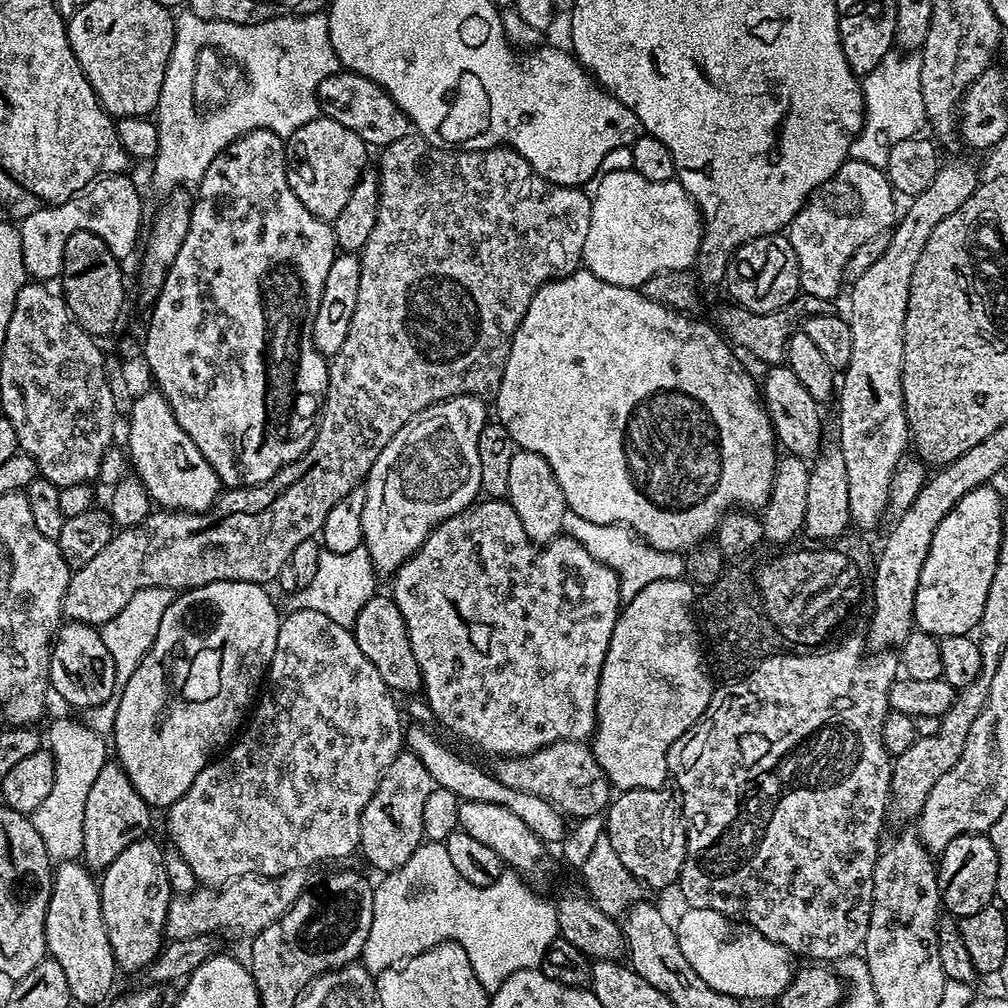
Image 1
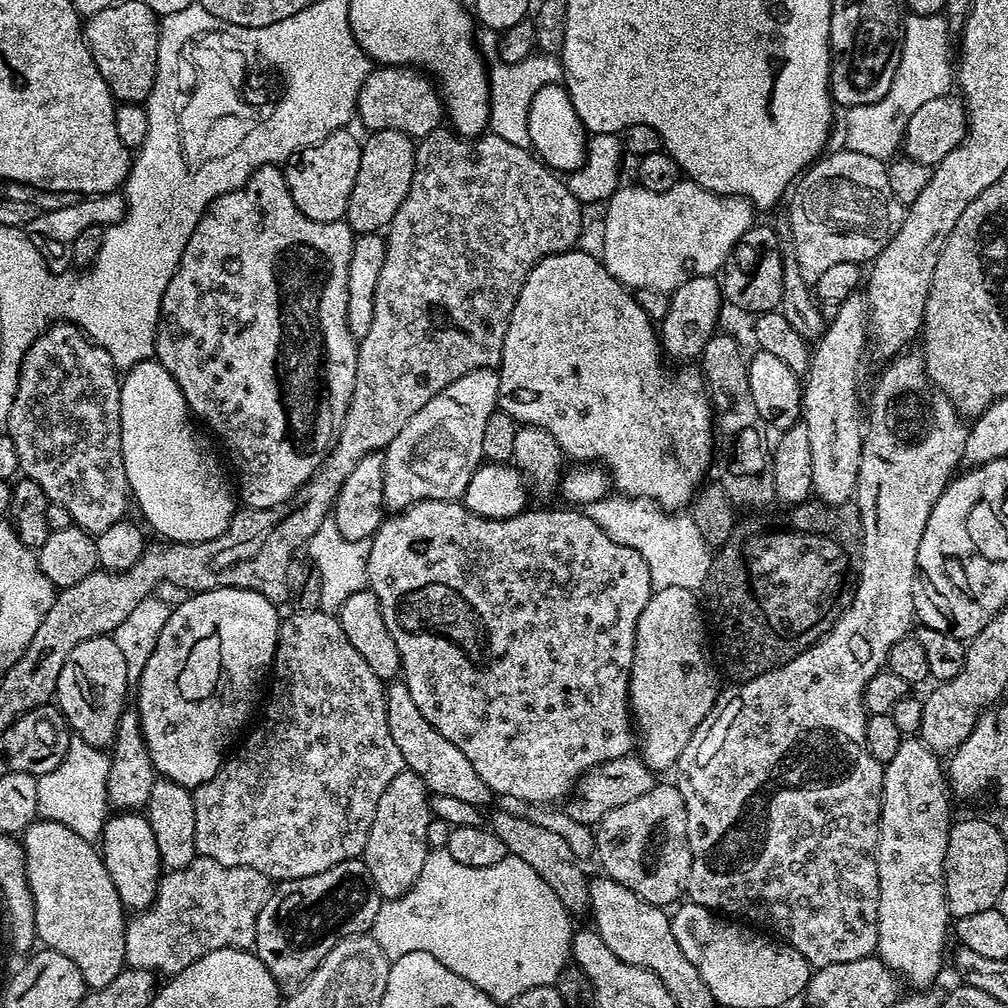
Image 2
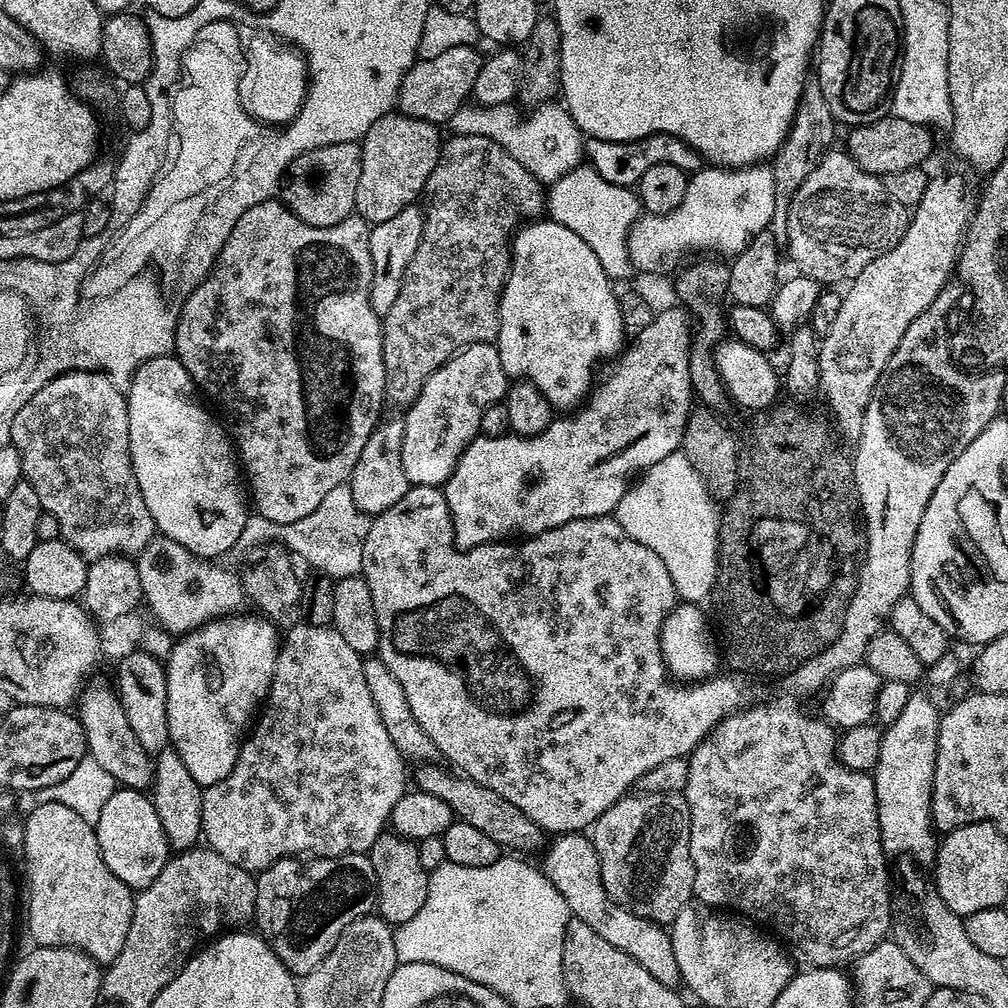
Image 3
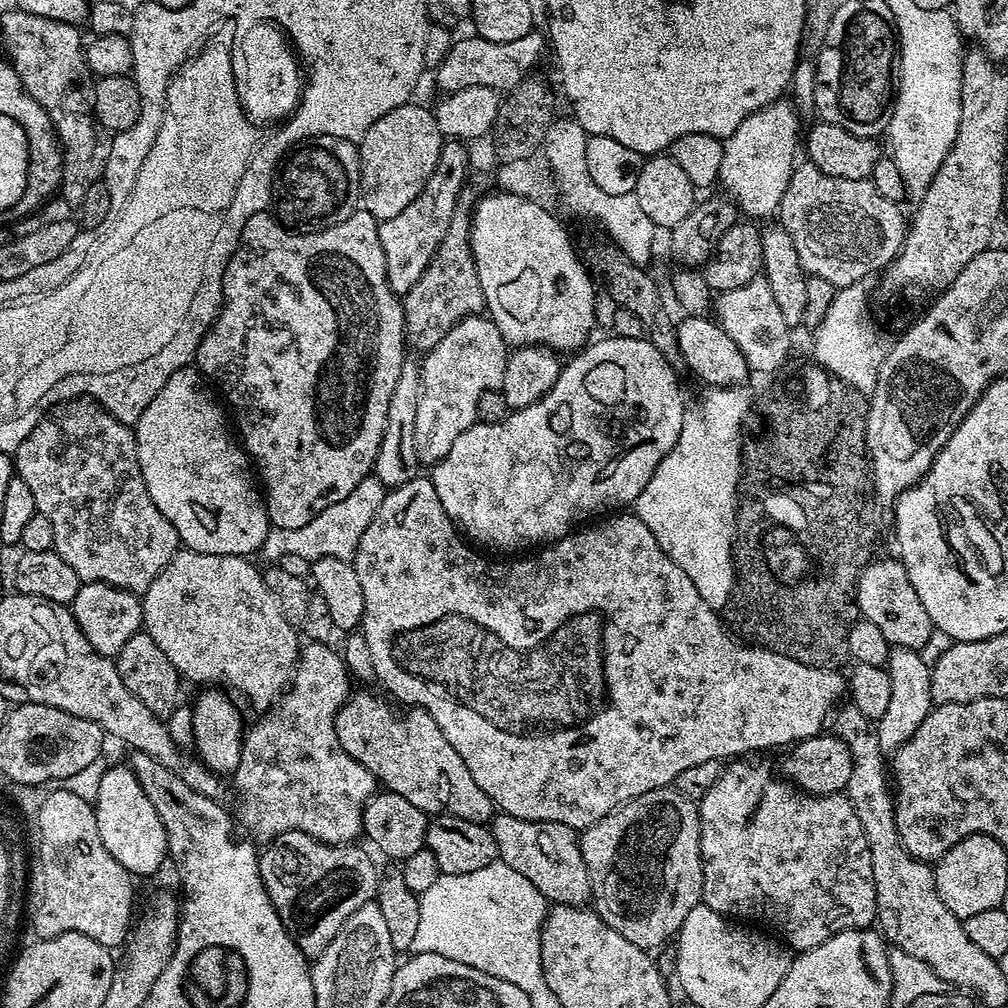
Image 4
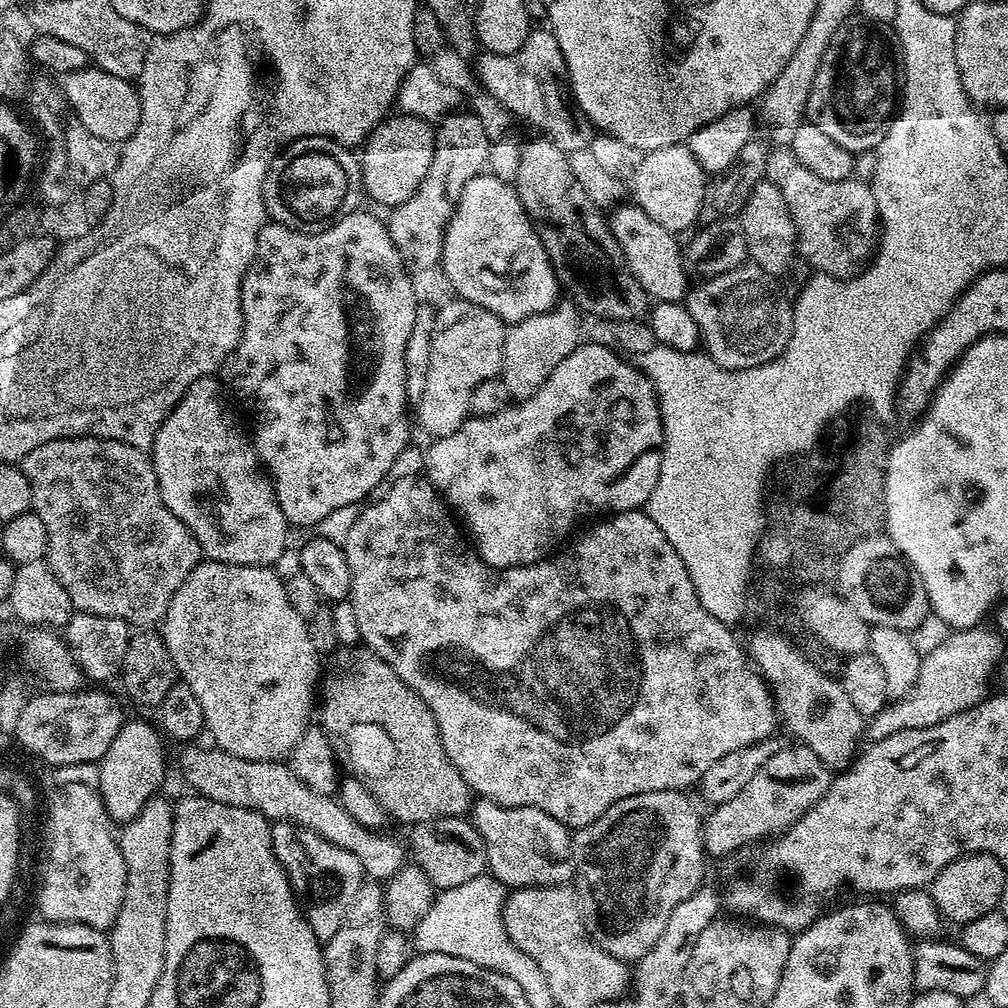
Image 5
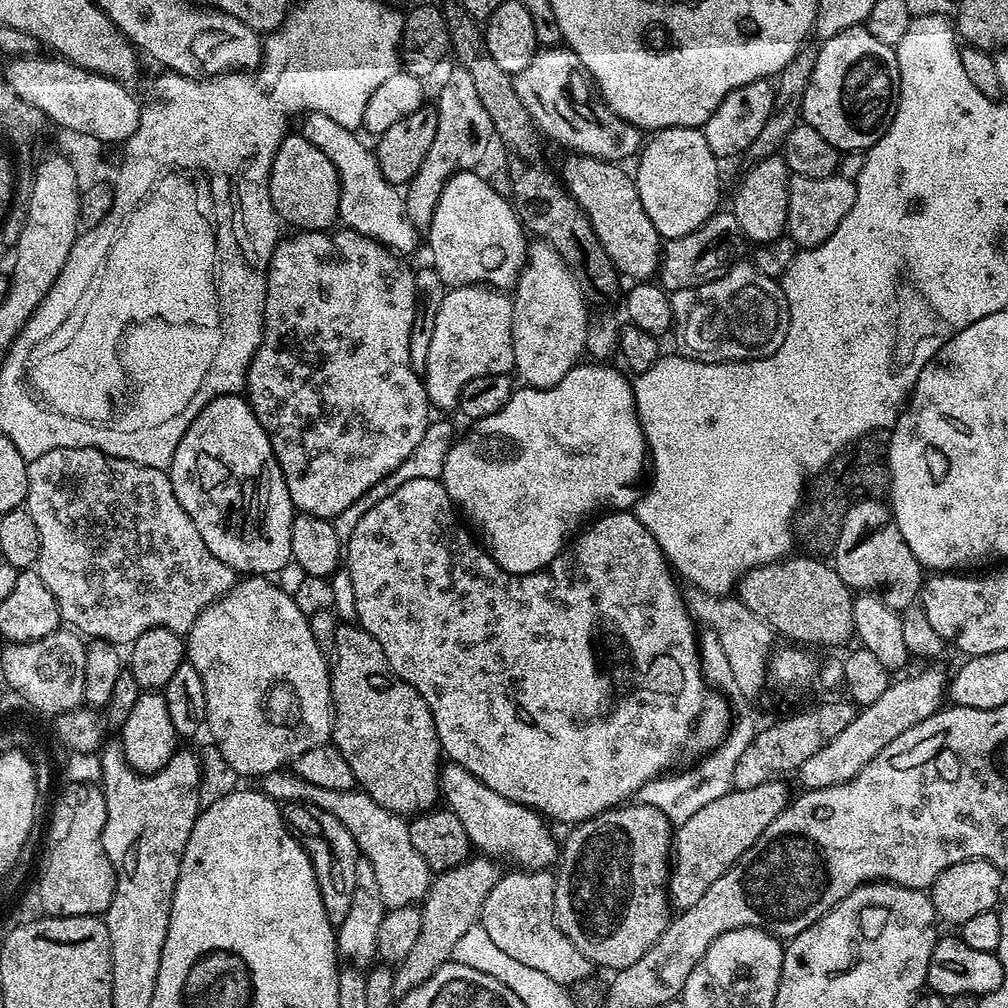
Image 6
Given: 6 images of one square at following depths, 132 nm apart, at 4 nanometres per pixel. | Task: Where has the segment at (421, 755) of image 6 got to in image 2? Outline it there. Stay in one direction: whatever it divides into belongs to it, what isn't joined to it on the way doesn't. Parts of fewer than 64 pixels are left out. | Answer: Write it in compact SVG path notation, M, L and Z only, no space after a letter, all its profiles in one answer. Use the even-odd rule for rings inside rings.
M499 810L493 813L490 831L498 838L502 838L502 842L508 848L508 855L522 858L526 866L534 866L534 874L538 874L542 882L546 882L546 886L550 886L550 890L558 894L562 906L568 913L587 913L589 911L588 885L590 880L589 877L584 877L583 870L579 868L581 865L575 854L571 852L568 842L562 836L546 830L545 827L536 826L526 818L516 817L514 814Z

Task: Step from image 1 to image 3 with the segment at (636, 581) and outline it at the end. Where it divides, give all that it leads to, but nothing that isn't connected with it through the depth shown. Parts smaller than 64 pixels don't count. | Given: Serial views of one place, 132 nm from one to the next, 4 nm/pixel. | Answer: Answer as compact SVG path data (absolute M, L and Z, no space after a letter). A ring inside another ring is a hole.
M671 452L629 486L614 513L622 530L626 530L634 542L642 542L642 546L654 550L654 554L662 558L677 597L695 605L704 599L707 601L715 589L712 581L715 521L700 481L698 472L683 452Z

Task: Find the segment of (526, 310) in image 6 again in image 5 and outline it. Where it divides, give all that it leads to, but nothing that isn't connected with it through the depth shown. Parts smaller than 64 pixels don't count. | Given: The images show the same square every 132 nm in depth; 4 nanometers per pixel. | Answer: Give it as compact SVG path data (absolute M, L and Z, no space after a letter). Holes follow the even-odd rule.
M571 302L557 303L549 312L534 314L522 322L511 325L504 334L504 361L500 367L500 376L506 390L510 390L513 398L533 396L544 385L546 378L554 374L554 366L558 366L562 358L569 356L581 340L582 316Z

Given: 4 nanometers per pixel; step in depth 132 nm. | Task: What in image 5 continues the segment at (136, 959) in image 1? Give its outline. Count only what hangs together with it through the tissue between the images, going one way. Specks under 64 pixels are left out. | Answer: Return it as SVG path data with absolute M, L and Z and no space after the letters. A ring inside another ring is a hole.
M125 719L123 726L114 734L110 750L98 762L100 782L98 791L104 799L108 817L114 822L133 820L146 806L146 802L161 791L160 783L164 780L164 744L161 733L155 723L147 724L144 720Z

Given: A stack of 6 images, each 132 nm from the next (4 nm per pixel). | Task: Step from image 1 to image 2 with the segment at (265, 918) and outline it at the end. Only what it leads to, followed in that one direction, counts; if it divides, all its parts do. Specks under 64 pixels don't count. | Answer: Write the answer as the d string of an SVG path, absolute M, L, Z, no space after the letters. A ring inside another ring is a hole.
M197 855L196 860L182 870L165 871L161 875L154 902L149 908L135 913L127 921L127 967L150 970L161 977L171 978L214 950L251 949L256 943L258 914L262 914L262 906L266 902L269 891L270 877L266 874L246 866L222 866L214 862L214 858L206 858L202 855Z

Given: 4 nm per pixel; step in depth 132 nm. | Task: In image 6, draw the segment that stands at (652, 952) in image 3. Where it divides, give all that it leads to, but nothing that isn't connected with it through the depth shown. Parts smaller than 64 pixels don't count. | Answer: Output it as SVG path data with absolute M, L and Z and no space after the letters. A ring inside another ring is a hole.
M448 762L440 770L440 794L447 811L453 812L466 830L468 843L477 853L497 862L509 860L509 865L520 870L548 870L558 860L558 840L552 837L545 817L534 808L510 802L502 794L494 794L478 778L462 766ZM545 824L545 825L544 825ZM552 864L552 865L551 865Z

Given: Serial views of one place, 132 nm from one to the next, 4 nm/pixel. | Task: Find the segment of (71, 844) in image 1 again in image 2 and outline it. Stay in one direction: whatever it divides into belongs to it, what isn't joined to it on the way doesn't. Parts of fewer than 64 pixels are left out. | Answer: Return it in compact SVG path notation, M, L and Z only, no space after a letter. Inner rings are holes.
M79 738L69 739L66 758L46 774L38 777L39 819L60 822L62 826L78 834L78 838L96 842L103 837L104 823L110 815L106 778L110 774L111 755L105 749L90 746L90 742Z

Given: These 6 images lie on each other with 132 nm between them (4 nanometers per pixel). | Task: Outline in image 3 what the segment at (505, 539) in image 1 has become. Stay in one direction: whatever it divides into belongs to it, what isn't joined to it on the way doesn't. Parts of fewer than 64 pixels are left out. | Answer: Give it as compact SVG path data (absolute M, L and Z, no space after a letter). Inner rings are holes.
M417 484L409 487L401 500L390 506L390 510L372 520L362 550L362 562L362 575L370 586L370 598L374 598L374 614L378 614L379 658L386 662L390 674L398 678L402 690L406 690L406 702L410 702L410 714L414 714L418 726L430 734L430 742L438 746L441 757L445 761L448 759L447 763L453 769L518 806L518 810L522 810L522 814L543 828L545 833L583 833L591 829L597 818L606 814L606 810L610 810L610 806L623 796L629 795L647 772L662 762L670 762L672 758L691 756L692 751L722 721L749 703L744 684L740 681L743 679L732 674L715 674L705 680L684 683L670 678L660 649L660 631L664 620L678 604L674 582L670 582L670 573L662 558L658 558L654 550L642 546L642 542L634 542L634 538L622 530L615 515L571 520L566 522L566 526L554 526L554 530L546 530L519 542L480 544L476 548L462 549L456 546L443 491L439 487Z

